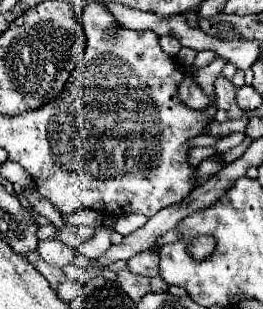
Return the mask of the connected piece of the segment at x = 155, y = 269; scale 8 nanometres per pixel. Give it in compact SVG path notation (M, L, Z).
M143 251L133 255L131 259L127 259L127 269L131 273L139 273L139 275L157 275L159 273L159 257L155 257L155 253L151 251Z

